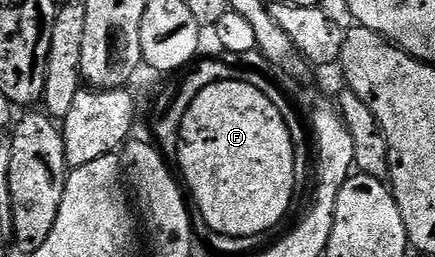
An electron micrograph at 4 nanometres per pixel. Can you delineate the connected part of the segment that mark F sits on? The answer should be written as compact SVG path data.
M217 79L215 83L206 86L194 98L186 110L185 117L182 118L180 132L180 146L178 162L180 168L184 171L183 183L188 183L187 191L192 191L191 199L194 201L194 208L200 211L200 216L213 229L211 230L218 236L254 236L263 237L263 232L268 232L271 228L276 228L280 224L280 219L288 212L288 207L292 204L292 195L296 192L296 144L292 141L292 132L288 129L288 124L284 121L285 113L274 102L254 86L242 80L221 80Z

